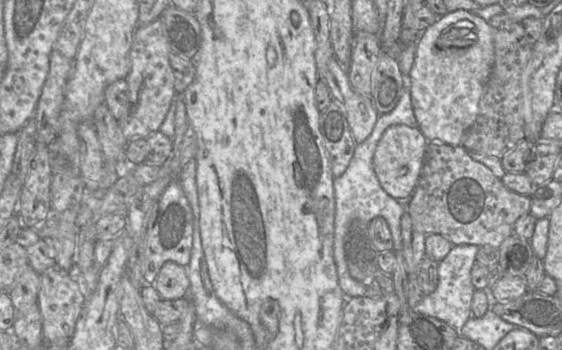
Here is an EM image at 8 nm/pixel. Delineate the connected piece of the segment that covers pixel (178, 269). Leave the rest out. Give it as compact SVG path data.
M172 261L165 262L156 277L154 287L162 299L187 298L190 289L187 268Z

